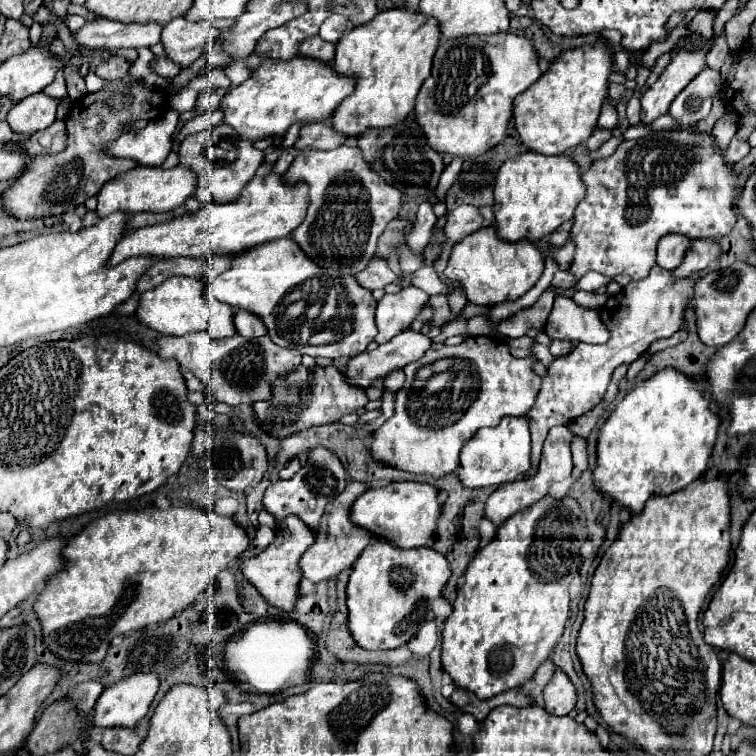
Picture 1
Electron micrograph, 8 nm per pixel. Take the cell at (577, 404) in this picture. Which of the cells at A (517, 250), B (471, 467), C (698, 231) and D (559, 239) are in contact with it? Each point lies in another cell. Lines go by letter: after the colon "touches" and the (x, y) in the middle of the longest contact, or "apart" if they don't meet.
A: apart
B: touches (530, 443)
C: touches (645, 276)
D: apart

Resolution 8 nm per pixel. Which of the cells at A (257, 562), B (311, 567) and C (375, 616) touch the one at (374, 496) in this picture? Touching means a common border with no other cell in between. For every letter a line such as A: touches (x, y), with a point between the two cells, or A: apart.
A: apart
B: touches (352, 519)
C: touches (400, 547)

